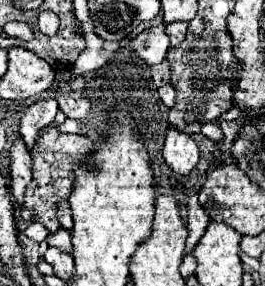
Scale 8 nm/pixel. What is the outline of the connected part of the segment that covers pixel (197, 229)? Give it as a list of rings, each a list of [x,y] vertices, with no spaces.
[[[197,194],[189,196],[189,202],[187,202],[187,208],[189,208],[189,214],[187,214],[187,230],[189,230],[189,236],[187,236],[187,244],[185,244],[185,252],[193,252],[193,248],[197,246],[197,242],[201,240],[201,236],[205,234],[205,228],[209,224],[209,214],[201,208],[199,200],[197,200]]]

